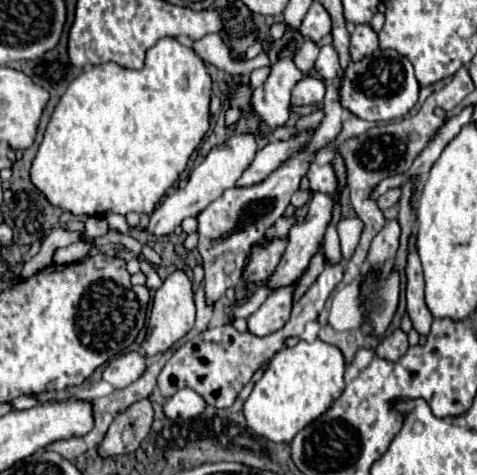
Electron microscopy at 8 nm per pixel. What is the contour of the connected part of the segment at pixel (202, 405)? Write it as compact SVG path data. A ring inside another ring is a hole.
M184 389L184 391L178 391L172 399L168 399L168 403L164 403L164 413L170 419L190 419L200 415L206 407L208 405L202 395L198 395L192 389Z

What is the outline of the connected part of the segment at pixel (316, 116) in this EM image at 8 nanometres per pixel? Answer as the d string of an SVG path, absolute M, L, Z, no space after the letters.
M318 109L318 111L310 113L310 115L304 115L304 117L298 119L296 129L298 129L298 131L304 131L304 129L316 129L322 117L324 117L324 111L322 111L322 109Z

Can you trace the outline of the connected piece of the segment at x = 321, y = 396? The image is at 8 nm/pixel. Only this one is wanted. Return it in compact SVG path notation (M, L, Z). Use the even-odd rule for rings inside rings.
M320 339L314 343L300 341L296 347L280 349L244 403L248 427L276 443L290 443L298 431L328 411L342 395L344 371L346 363L342 351Z

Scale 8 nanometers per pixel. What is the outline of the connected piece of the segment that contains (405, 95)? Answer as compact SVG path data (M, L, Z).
M376 51L370 57L364 57L360 61L350 61L350 65L344 69L342 75L342 85L340 85L340 105L354 113L360 119L366 121L392 121L404 117L418 101L418 91L420 85L414 77L414 67L408 59L404 59L398 51Z

